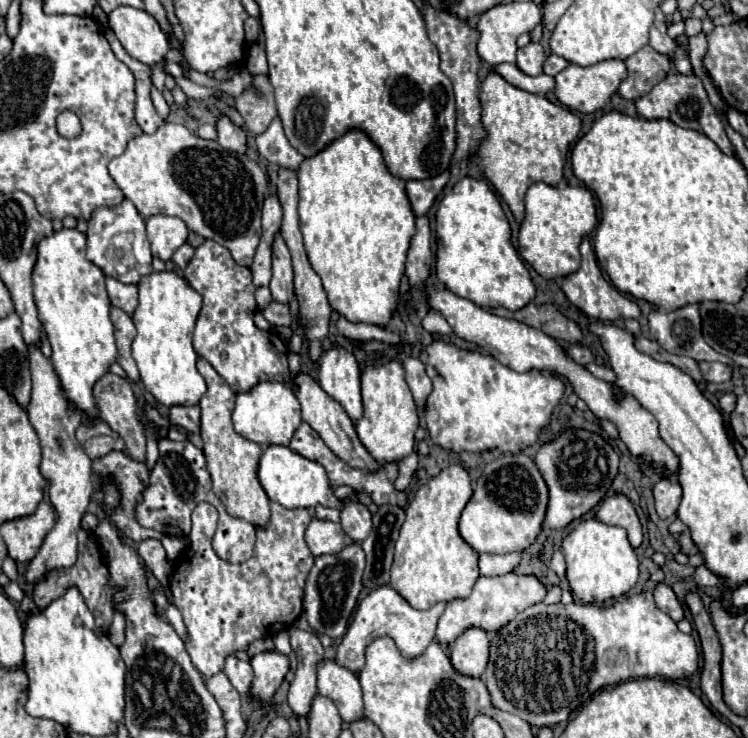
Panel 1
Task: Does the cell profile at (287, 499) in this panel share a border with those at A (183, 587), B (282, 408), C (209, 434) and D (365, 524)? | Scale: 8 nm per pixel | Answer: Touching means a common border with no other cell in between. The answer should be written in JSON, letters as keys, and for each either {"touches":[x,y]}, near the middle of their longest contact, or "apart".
{"A":{"touches":[291,508]},"B":{"touches":[276,443]},"C":{"touches":[259,478]},"D":{"touches":[347,501]}}

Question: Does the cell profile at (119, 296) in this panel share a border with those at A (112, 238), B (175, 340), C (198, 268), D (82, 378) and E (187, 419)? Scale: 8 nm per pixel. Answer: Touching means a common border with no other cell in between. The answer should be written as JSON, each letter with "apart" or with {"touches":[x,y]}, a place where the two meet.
{"A":{"touches":[121,281]},"B":{"touches":[137,299]},"C":"apart","D":{"touches":[107,292]},"E":"apart"}

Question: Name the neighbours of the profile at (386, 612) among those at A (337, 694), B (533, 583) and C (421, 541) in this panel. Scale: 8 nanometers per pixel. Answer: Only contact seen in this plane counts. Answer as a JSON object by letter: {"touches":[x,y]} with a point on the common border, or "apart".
{"A":{"touches":[345,666]},"B":{"touches":[438,620]},"C":{"touches":[409,602]}}

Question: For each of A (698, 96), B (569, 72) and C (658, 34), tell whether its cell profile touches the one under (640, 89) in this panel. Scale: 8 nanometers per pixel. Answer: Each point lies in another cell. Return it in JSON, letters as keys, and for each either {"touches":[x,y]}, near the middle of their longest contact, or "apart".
{"A":{"touches":[653,86]},"B":{"touches":[624,79]},"C":{"touches":[660,53]}}

